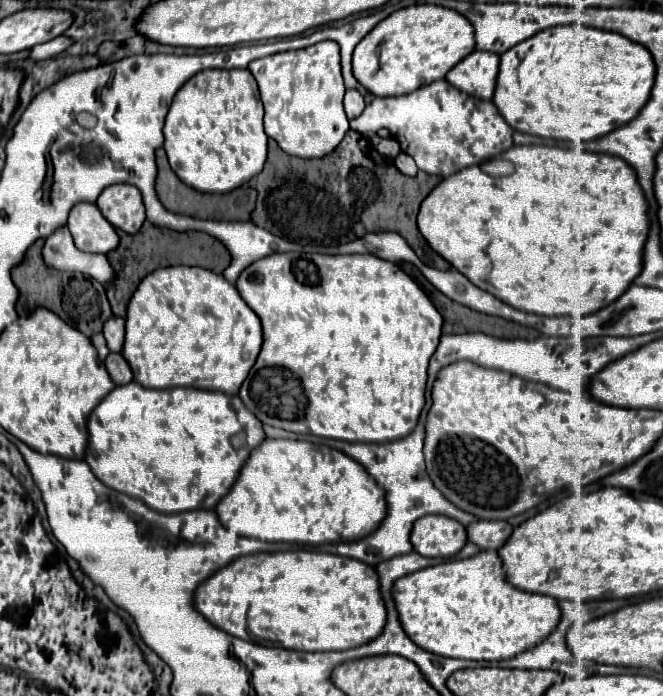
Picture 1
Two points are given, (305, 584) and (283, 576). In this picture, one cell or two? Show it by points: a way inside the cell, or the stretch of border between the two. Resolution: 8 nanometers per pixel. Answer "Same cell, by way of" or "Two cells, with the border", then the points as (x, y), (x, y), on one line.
Same cell, by way of (292, 584)

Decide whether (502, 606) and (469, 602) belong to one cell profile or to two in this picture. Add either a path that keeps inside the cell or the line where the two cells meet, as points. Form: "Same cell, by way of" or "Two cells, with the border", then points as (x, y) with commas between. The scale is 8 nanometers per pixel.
Same cell, by way of (503, 608), (500, 617)

